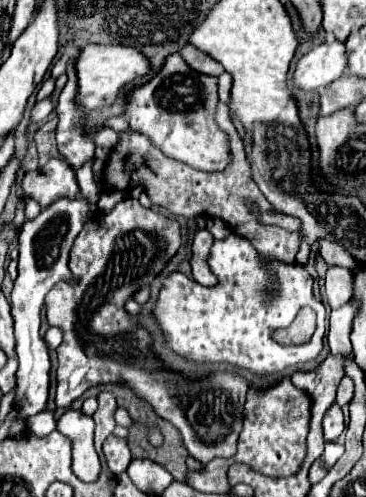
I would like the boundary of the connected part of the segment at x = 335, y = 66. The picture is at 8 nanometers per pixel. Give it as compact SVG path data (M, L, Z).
M340 41L322 43L322 45L310 49L298 61L296 71L294 71L294 83L296 83L296 87L300 87L304 91L316 91L318 87L326 87L332 81L336 81L338 77L342 77L344 71L346 71L346 65L348 65L348 55L346 55L346 45L344 43L340 43Z

